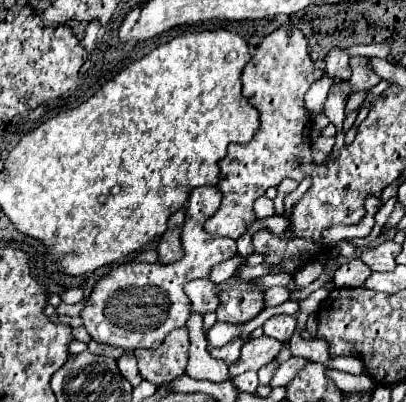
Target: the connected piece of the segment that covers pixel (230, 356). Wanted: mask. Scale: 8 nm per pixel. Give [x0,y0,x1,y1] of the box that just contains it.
[211,336,249,364]

